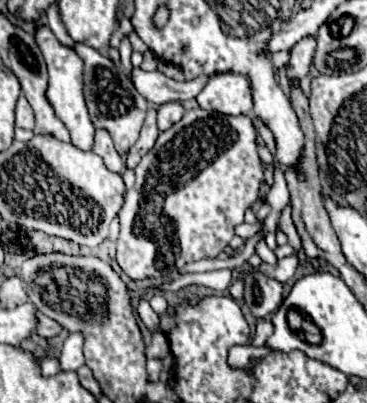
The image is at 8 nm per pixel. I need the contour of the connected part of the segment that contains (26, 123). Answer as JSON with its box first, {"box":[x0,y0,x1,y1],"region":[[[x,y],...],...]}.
{"box":[16,96,34,130],"region":[[[20,96],[18,104],[16,104],[16,126],[26,128],[26,130],[34,128],[34,112],[24,96]]]}

